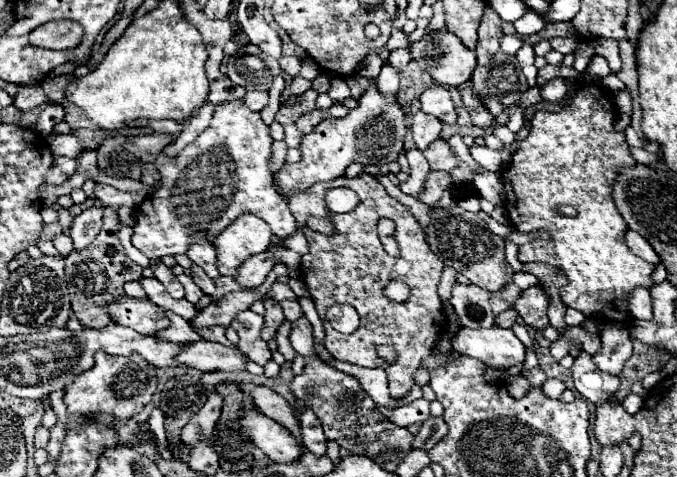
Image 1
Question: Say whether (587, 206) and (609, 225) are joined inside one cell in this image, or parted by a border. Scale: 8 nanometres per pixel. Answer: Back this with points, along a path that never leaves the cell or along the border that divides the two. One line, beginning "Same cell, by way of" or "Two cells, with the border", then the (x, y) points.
Same cell, by way of (598, 217)

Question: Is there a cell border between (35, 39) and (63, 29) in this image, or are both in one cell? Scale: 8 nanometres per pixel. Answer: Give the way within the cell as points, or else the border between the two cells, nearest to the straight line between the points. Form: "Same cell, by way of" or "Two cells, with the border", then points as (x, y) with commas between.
Same cell, by way of (49, 35)

